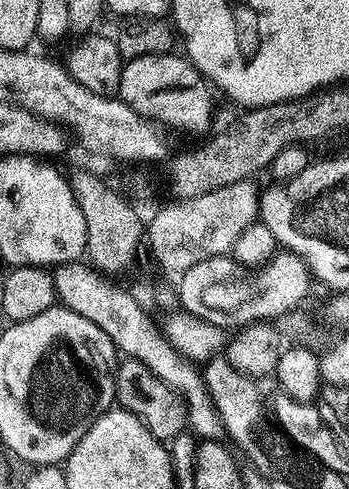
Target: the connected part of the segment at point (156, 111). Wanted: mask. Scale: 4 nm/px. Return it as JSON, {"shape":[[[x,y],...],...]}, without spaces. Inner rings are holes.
{"shape":[[[175,55],[138,56],[127,60],[121,74],[118,99],[124,100],[139,116],[164,129],[176,128],[179,132],[203,132],[211,124],[212,89],[186,55]]]}

